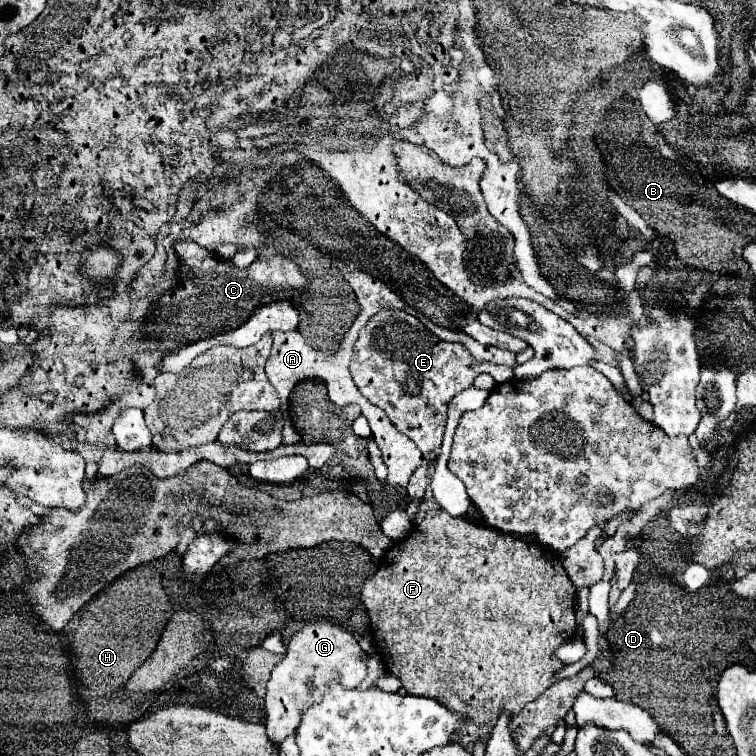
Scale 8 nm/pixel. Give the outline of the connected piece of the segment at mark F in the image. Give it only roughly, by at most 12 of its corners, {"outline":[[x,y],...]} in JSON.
{"outline":[[432,509],[362,587],[386,669],[488,737],[576,633],[560,557]]}

